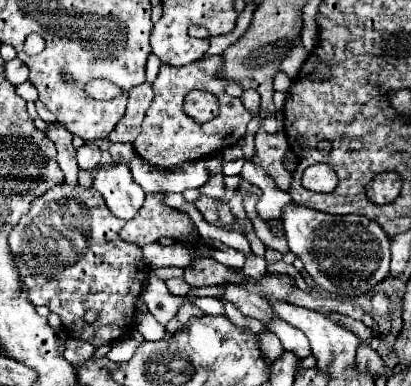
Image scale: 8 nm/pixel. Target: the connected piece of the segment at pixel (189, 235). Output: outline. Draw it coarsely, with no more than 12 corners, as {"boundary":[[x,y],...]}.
{"boundary":[[146,195],[120,237],[148,245],[160,237],[198,237],[186,211],[168,207],[164,195]]}

